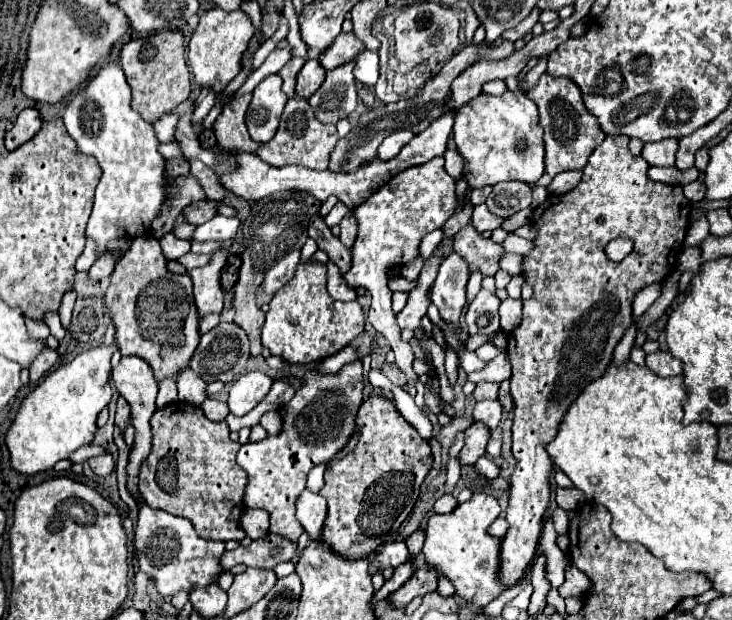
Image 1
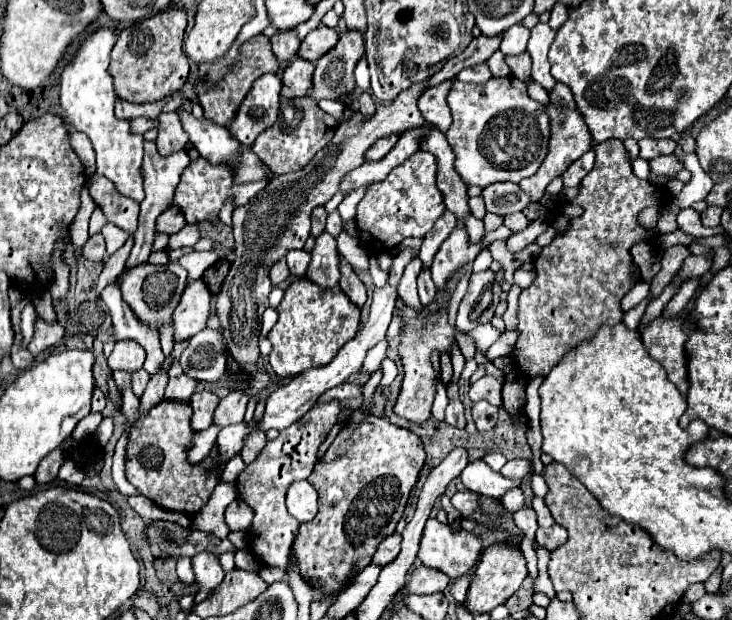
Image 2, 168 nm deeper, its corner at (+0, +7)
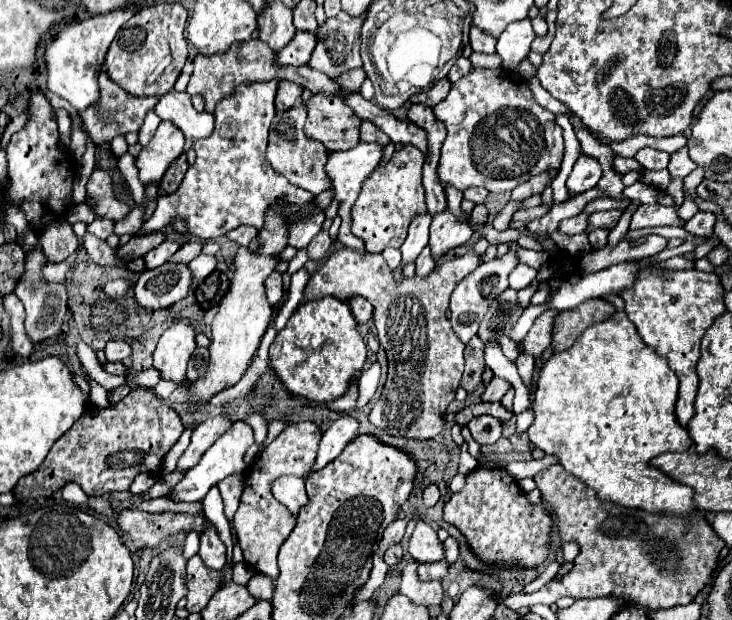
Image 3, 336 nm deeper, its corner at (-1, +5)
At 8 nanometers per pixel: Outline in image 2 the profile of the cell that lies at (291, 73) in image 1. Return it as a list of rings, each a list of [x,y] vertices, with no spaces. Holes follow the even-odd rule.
[[[288,30],[288,32],[278,32],[276,36],[272,36],[270,42],[272,42],[272,52],[274,52],[276,60],[280,62],[278,76],[282,78],[284,68],[298,56],[300,40],[298,40],[298,36],[296,36],[296,30]]]

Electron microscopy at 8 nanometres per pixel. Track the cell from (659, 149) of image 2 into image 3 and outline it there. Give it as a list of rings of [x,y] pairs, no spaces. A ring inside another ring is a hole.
[[[643,148],[635,154],[635,160],[645,168],[645,170],[663,170],[669,164],[669,154],[653,148]]]

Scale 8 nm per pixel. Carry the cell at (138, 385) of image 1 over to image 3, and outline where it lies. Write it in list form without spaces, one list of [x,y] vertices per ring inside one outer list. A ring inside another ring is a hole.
[[[107,342],[105,356],[107,362],[119,362],[131,354],[131,346],[127,342]]]

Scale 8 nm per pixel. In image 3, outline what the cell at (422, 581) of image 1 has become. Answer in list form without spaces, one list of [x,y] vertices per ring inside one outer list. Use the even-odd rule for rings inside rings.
[[[445,560],[419,564],[419,576],[421,576],[421,580],[441,580],[445,574],[447,574],[447,562]]]

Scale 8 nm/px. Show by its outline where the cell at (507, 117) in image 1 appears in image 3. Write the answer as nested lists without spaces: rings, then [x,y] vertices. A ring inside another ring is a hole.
[[[473,68],[451,86],[443,102],[433,106],[433,116],[447,128],[447,138],[441,146],[441,160],[437,166],[437,176],[443,184],[451,184],[459,190],[481,186],[489,192],[511,192],[531,176],[557,172],[561,166],[563,130],[555,122],[555,116],[535,102],[527,82],[515,70]]]

